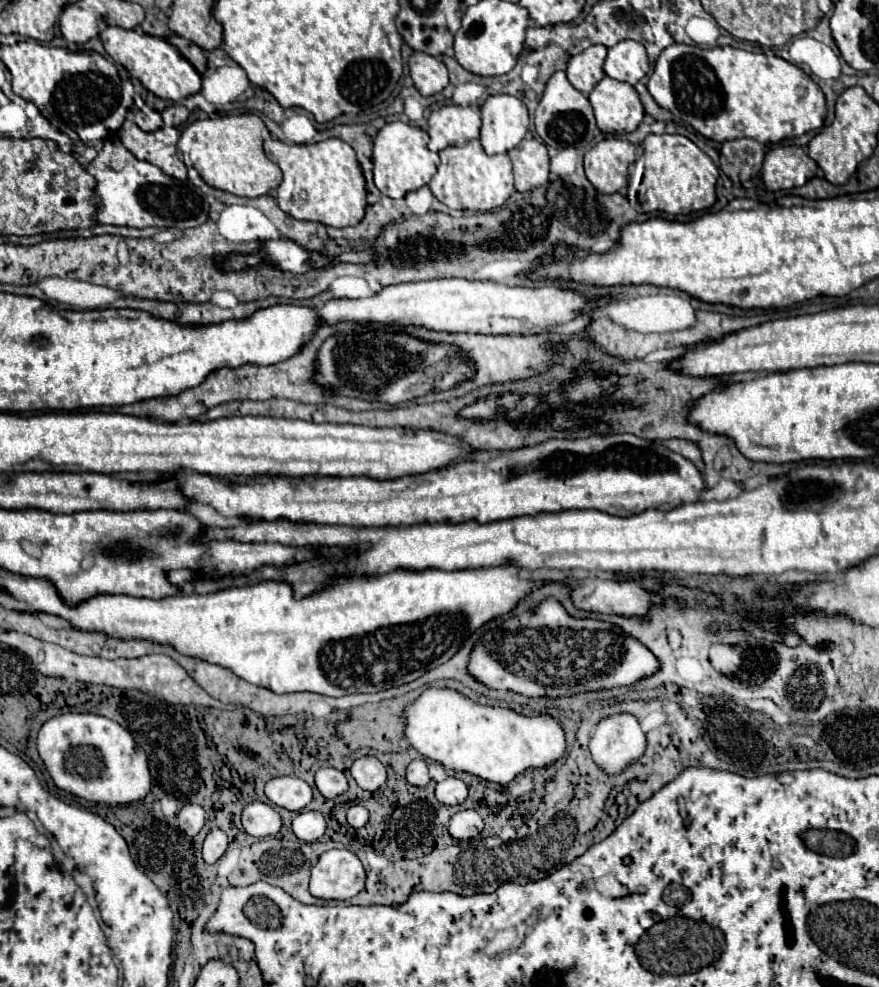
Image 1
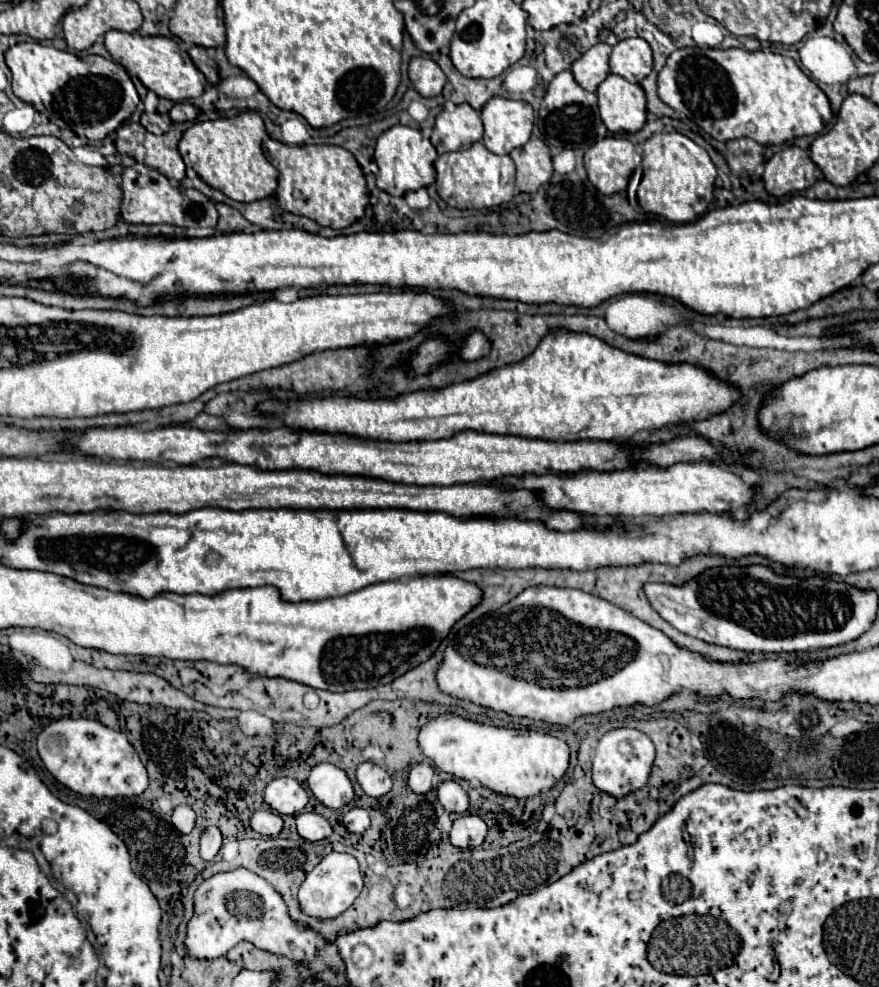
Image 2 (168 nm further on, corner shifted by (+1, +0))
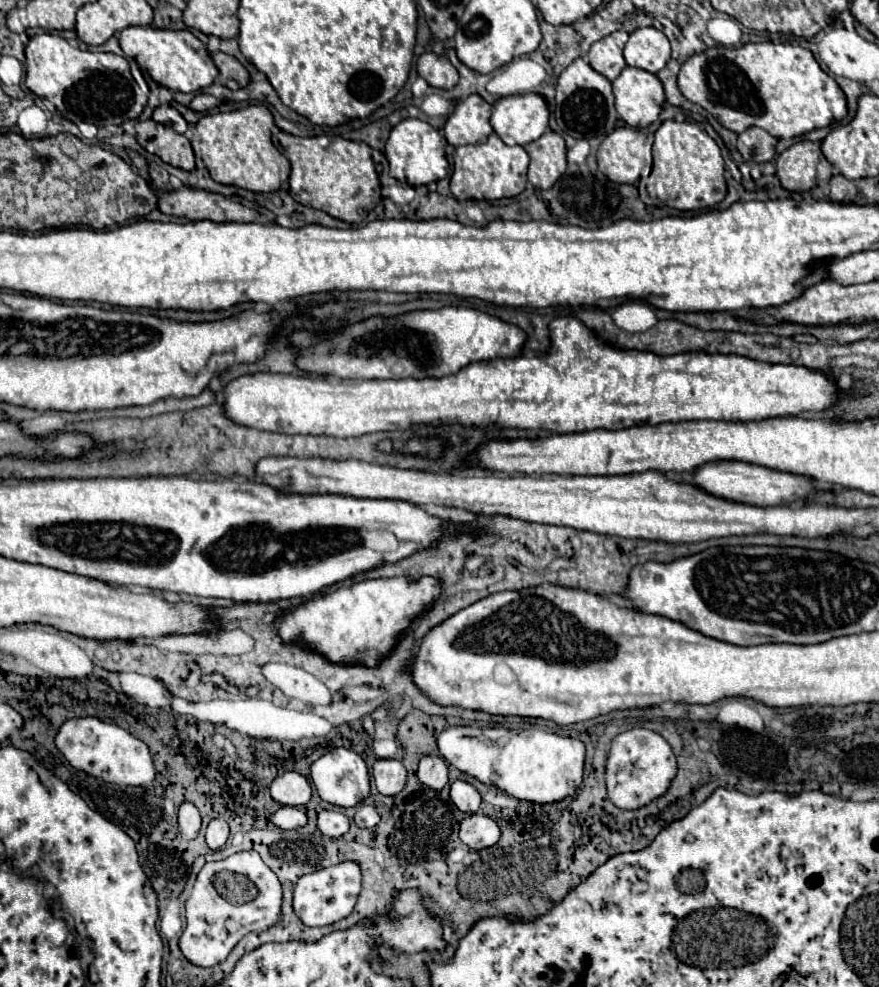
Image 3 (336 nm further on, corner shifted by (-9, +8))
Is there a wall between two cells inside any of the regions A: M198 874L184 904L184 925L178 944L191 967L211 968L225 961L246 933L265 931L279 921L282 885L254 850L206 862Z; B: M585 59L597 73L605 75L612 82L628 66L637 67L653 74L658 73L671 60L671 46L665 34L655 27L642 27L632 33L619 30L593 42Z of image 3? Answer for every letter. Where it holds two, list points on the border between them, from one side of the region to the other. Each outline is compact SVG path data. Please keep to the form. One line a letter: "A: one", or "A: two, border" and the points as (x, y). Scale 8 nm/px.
A: one
B: two, border (630, 33), (622, 50), (624, 60), (628, 65)

